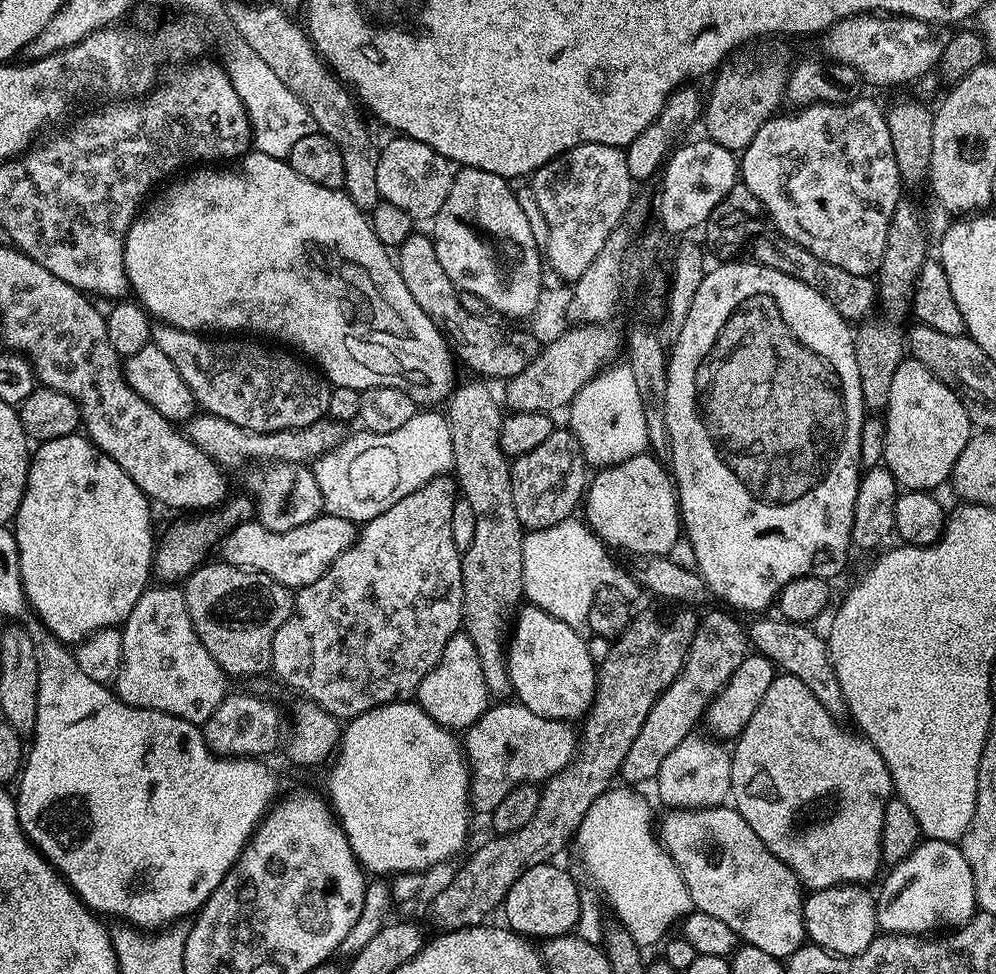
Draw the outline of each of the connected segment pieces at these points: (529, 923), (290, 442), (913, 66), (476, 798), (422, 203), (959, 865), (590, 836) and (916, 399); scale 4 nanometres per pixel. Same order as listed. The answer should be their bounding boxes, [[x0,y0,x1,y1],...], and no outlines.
[[502,862,582,938],[186,414,346,470],[819,14,945,85],[462,702,578,814],[378,138,454,221],[876,839,977,936],[574,786,694,945],[883,358,974,492]]

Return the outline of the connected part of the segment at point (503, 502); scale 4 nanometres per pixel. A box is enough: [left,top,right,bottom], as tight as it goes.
[446,378,525,698]

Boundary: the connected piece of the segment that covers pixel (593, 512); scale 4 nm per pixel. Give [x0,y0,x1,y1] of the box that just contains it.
[582,454,682,558]

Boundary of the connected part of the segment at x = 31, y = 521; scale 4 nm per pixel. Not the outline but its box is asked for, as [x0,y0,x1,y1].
[14,434,154,646]

